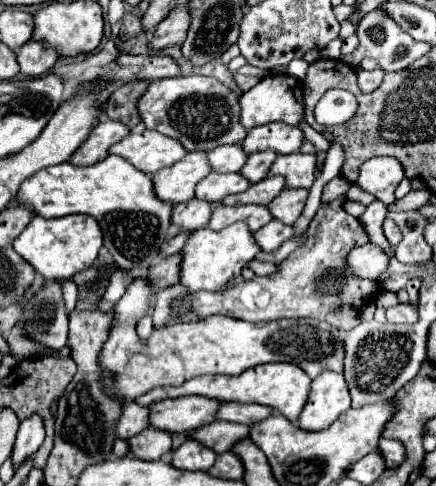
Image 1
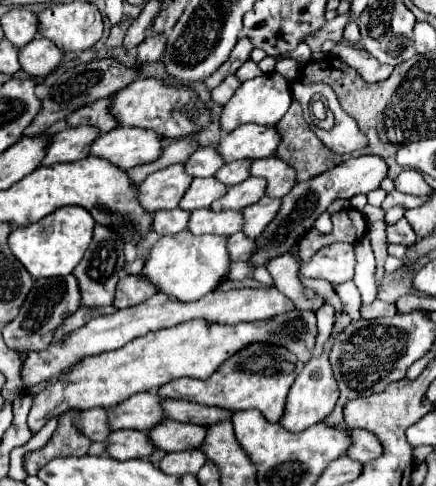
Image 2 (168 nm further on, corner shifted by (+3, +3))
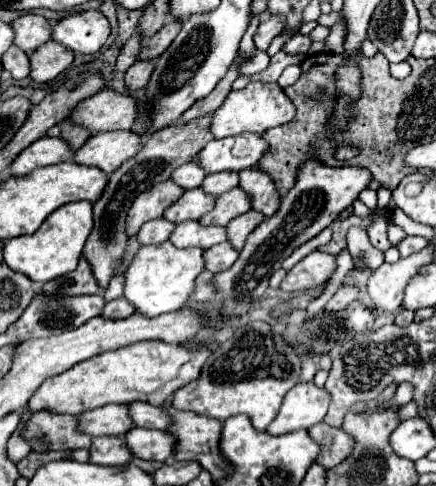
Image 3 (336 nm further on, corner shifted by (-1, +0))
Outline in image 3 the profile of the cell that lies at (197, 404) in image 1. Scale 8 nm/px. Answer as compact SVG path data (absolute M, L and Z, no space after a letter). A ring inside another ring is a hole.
M108 404L104 408L96 408L90 412L84 412L80 416L80 430L90 436L126 436L128 430L134 428L132 418L128 418L128 406L120 404ZM108 430L120 430L120 432L108 432Z

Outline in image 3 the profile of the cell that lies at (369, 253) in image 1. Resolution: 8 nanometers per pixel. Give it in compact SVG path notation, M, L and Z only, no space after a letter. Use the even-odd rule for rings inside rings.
M312 252L302 262L298 262L282 280L280 290L294 292L294 290L308 290L314 286L320 286L330 280L330 276L336 272L336 258L334 254L326 252Z

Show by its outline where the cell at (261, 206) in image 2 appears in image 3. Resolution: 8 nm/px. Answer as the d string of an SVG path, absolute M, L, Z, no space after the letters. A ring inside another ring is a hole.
M254 208L244 212L242 216L236 216L234 220L228 222L228 242L234 246L234 248L242 248L244 246L244 240L248 238L248 234L264 220L264 216L260 216L260 212L256 212Z

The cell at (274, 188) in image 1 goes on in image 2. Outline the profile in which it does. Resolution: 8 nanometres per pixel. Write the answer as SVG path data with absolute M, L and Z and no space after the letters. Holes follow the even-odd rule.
M248 177L246 181L232 185L226 191L226 195L220 197L218 201L214 201L210 207L214 211L226 211L226 209L242 211L244 207L256 203L262 197L264 197L264 181L260 181L258 177Z

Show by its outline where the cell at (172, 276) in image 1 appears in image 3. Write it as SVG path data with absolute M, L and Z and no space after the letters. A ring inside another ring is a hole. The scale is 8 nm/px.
M116 298L116 300L112 300L112 302L108 302L108 304L104 306L102 316L116 320L116 318L128 318L128 316L132 316L134 312L136 312L136 308L132 308L132 304L128 304L124 298Z

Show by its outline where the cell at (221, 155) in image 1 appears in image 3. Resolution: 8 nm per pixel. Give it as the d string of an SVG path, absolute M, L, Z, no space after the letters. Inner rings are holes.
M188 162L188 164L184 164L184 166L180 166L180 168L176 168L176 170L172 172L172 180L174 180L178 186L182 186L184 190L198 188L198 186L202 184L204 176L206 176L204 168L200 168L196 162Z

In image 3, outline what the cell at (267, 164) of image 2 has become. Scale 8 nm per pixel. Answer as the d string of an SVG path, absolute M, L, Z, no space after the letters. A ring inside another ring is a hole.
M248 168L240 172L240 188L252 196L252 208L264 216L272 216L280 206L280 192L272 184L272 178L258 168Z

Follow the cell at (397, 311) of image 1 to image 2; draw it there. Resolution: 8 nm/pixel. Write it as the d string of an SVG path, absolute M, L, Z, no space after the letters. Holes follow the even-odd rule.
M374 299L372 303L368 305L362 305L360 307L360 315L364 319L378 319L378 317L392 317L396 315L396 305L392 303L386 303L386 301L380 301L380 299Z

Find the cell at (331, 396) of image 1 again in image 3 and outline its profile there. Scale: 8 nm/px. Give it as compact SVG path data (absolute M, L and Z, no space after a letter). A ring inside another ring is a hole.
M298 382L282 402L276 420L268 426L270 434L288 434L308 430L322 422L330 406L328 390L318 388L314 382Z

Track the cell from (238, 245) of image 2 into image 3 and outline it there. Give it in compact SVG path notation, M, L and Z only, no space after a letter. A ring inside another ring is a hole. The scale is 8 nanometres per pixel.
M222 242L216 244L212 248L208 248L204 252L204 260L206 260L206 270L210 272L224 272L228 268L232 268L232 264L238 260L238 250L232 248L232 244Z

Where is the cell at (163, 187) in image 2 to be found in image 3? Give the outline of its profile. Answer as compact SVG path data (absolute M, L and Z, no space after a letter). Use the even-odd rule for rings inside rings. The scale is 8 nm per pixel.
M172 178L144 190L132 202L132 206L128 210L128 218L126 218L128 236L136 236L136 232L142 228L142 224L146 224L148 220L160 218L164 214L164 210L170 208L170 204L180 200L182 194L184 194L184 190L178 188Z

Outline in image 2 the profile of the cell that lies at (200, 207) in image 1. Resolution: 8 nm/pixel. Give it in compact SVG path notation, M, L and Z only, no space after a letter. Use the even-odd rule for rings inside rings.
M178 207L170 209L170 211L166 209L160 213L154 213L152 215L152 231L156 231L158 235L180 233L188 227L188 217L190 217L190 213L184 213Z

